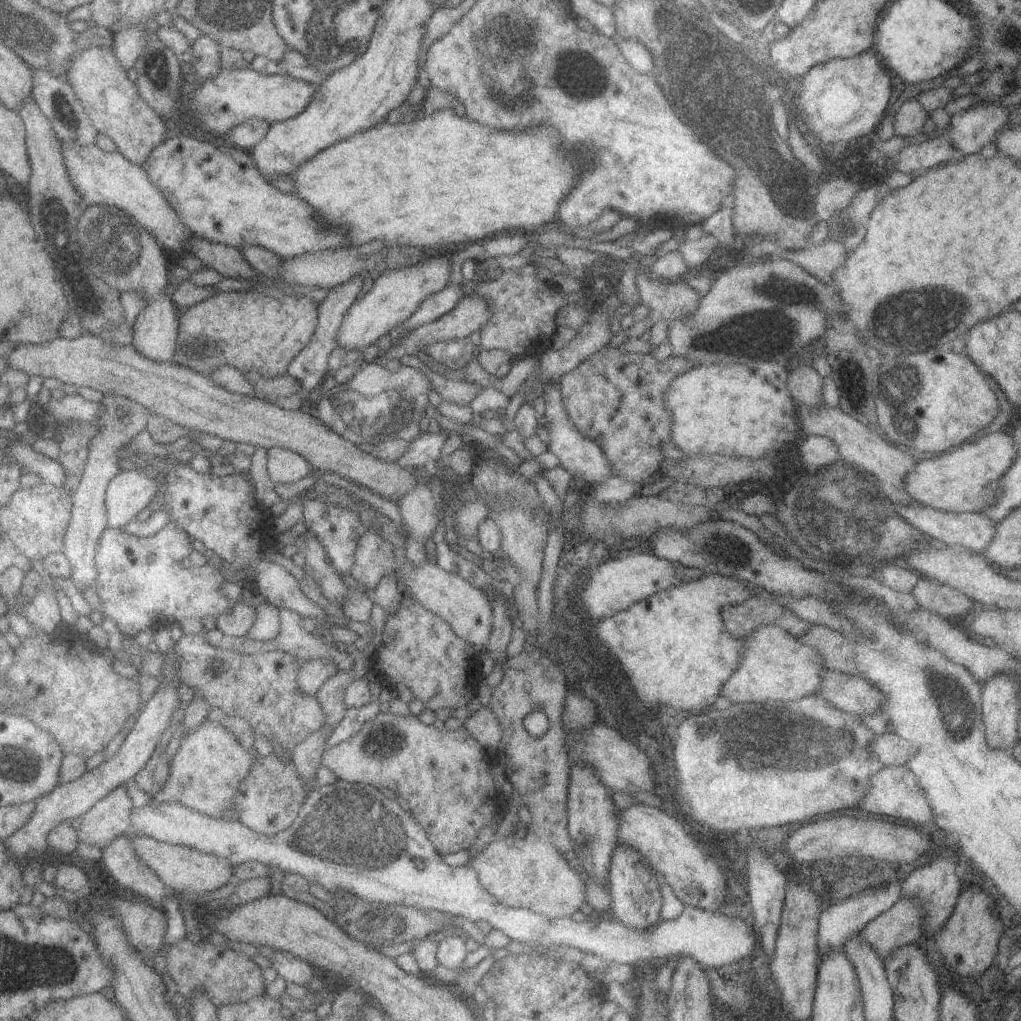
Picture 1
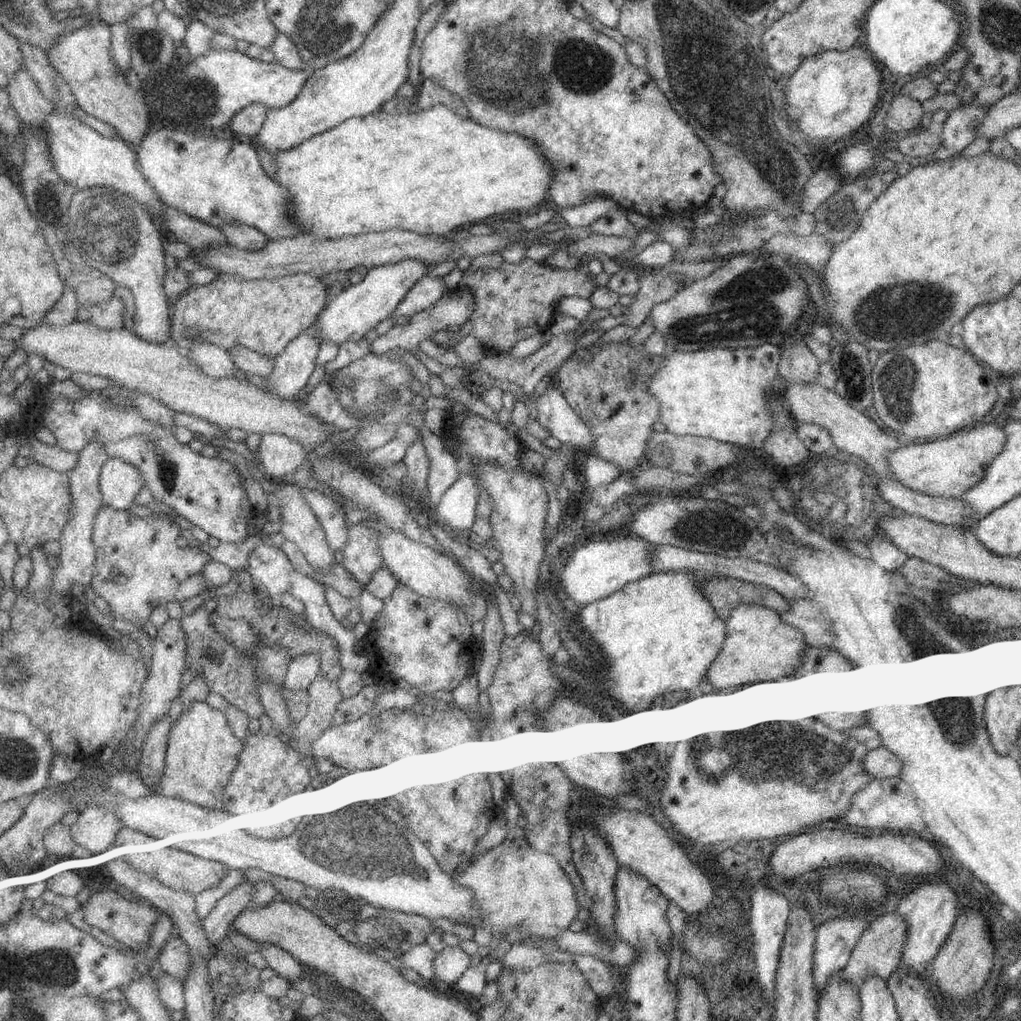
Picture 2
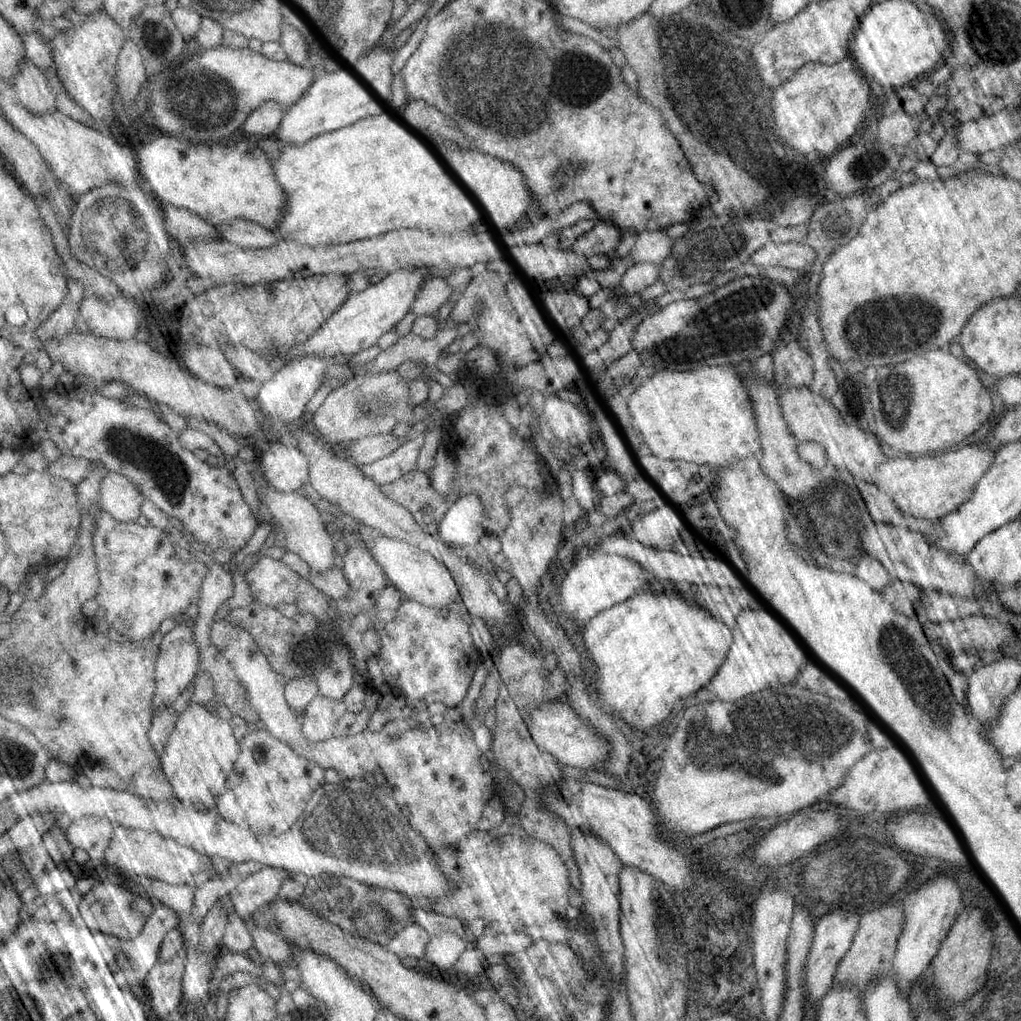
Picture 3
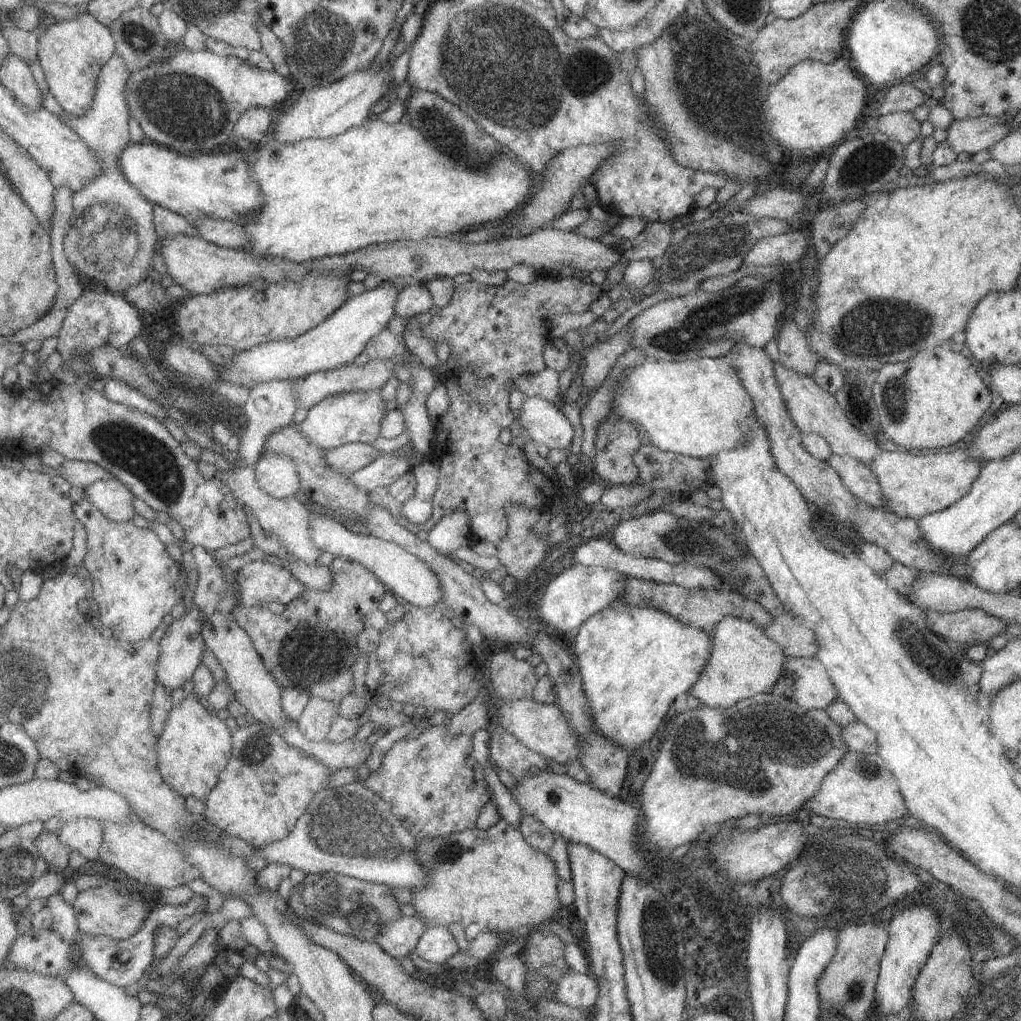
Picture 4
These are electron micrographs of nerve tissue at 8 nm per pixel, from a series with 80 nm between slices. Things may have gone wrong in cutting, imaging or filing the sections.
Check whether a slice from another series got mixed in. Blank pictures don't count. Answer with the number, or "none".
none

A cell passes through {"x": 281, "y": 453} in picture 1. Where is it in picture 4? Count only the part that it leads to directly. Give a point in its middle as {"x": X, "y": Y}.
{"x": 276, "y": 474}

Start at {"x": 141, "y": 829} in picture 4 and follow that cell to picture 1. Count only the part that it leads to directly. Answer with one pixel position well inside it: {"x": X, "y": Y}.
{"x": 181, "y": 868}

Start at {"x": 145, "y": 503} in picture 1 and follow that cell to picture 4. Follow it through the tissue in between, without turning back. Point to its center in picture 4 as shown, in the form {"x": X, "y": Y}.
{"x": 111, "y": 498}

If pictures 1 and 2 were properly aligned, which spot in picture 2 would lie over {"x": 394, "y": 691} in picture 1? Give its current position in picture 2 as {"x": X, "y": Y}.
{"x": 391, "y": 676}

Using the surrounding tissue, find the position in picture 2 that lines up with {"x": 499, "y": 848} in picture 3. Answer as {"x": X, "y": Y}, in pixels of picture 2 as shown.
{"x": 500, "y": 862}

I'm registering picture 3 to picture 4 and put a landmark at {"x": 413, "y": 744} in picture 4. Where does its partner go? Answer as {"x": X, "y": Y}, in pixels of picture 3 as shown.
{"x": 415, "y": 743}

